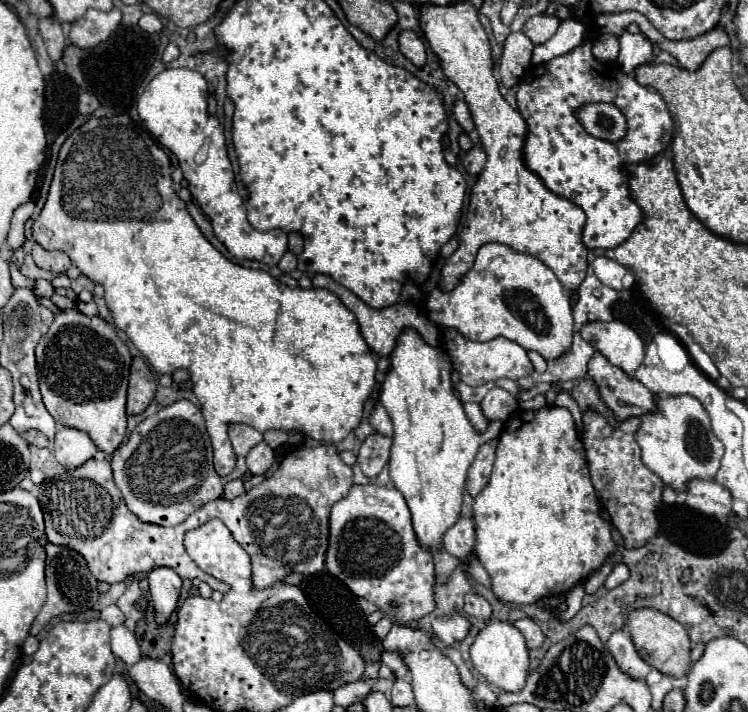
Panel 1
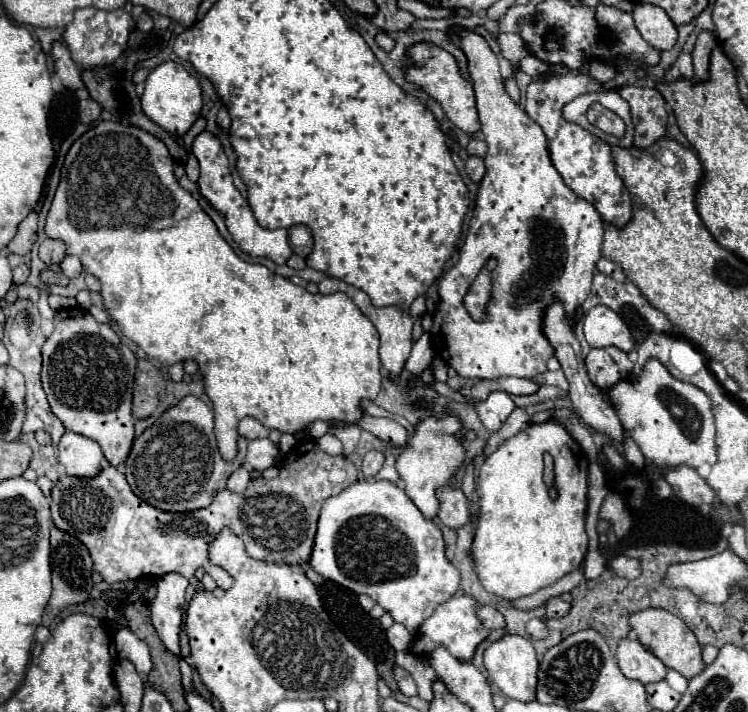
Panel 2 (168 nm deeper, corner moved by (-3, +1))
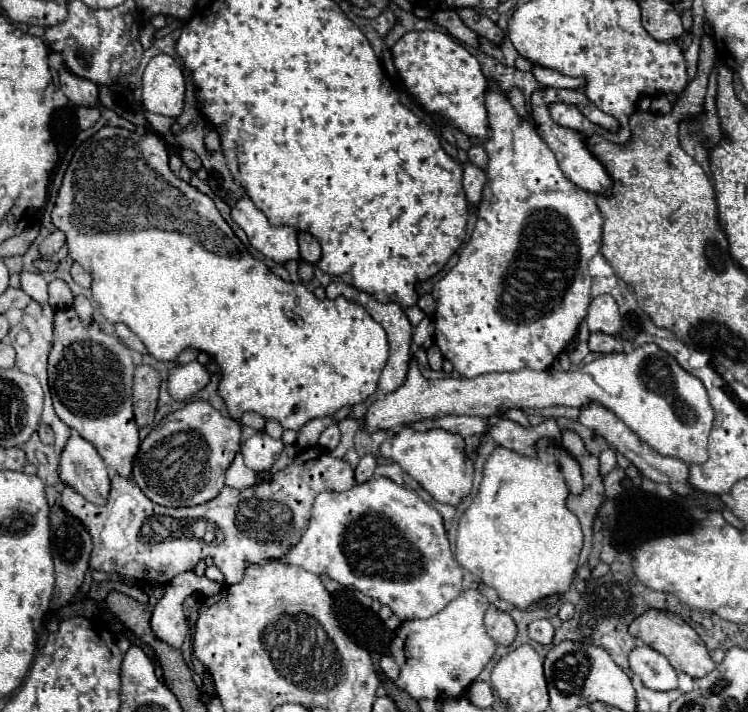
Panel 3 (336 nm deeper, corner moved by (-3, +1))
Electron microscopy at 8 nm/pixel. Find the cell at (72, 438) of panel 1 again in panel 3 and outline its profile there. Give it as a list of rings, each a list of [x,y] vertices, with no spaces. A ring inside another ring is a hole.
[[[73,435],[67,441],[61,453],[59,477],[87,501],[95,505],[107,503],[111,489],[109,469],[99,457],[97,449],[81,435]]]

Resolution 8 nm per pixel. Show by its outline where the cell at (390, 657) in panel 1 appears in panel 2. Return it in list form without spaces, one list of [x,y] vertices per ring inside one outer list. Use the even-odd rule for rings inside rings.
[[[395,623],[387,629],[387,641],[395,651],[409,651],[413,645],[413,635],[403,625]]]

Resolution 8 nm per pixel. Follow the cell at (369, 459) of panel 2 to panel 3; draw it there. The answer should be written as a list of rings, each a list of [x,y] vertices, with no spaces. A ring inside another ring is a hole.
[[[373,455],[361,457],[361,461],[359,461],[357,469],[355,469],[355,481],[357,481],[357,483],[369,481],[369,477],[371,477],[373,471],[375,471],[375,467],[377,467],[377,463],[375,463],[375,457],[373,457]]]

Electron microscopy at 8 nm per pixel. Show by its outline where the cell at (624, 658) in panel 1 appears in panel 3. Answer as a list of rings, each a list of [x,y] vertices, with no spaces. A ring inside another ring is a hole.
[[[643,645],[629,653],[631,671],[641,677],[643,685],[653,691],[673,691],[677,689],[677,671],[671,667],[667,657],[659,651]]]

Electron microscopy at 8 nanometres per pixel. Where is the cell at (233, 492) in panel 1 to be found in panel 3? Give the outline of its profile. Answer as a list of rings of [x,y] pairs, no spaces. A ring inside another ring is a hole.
[[[237,453],[231,467],[227,469],[227,475],[225,475],[225,485],[229,487],[235,487],[235,489],[247,489],[255,483],[255,473],[251,469],[245,467],[243,463],[243,455]]]

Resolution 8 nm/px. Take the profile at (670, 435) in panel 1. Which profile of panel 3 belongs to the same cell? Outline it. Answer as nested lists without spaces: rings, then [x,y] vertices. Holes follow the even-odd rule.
[[[645,343],[631,353],[601,355],[573,371],[521,369],[515,373],[487,373],[473,379],[447,377],[431,381],[425,379],[419,373],[417,363],[411,361],[407,381],[397,391],[373,401],[367,407],[361,419],[361,429],[367,433],[393,431],[407,423],[445,415],[491,417],[497,411],[511,407],[541,409],[565,405],[583,409],[591,403],[599,403],[613,411],[659,455],[675,457],[689,465],[707,461],[707,437],[713,425],[713,409],[705,385],[655,343]]]

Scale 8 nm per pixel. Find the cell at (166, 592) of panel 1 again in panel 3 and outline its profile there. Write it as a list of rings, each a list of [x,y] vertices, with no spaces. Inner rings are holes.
[[[193,571],[181,573],[175,579],[171,579],[169,585],[164,586],[165,595],[155,605],[151,615],[151,629],[155,637],[163,643],[169,643],[173,647],[181,647],[187,625],[183,619],[183,601],[191,593],[200,592],[206,597],[214,596],[222,591],[219,583],[209,580],[205,576],[197,576]]]

